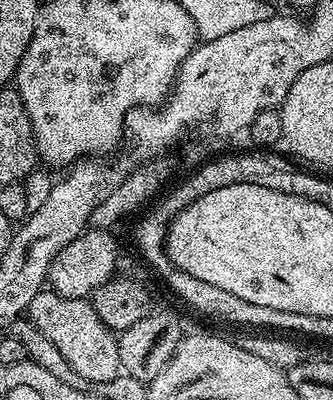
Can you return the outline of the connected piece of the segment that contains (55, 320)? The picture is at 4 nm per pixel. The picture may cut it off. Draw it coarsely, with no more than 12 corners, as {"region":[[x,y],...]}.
{"region":[[45,289],[26,315],[86,381],[121,374],[117,332],[87,298]]}

